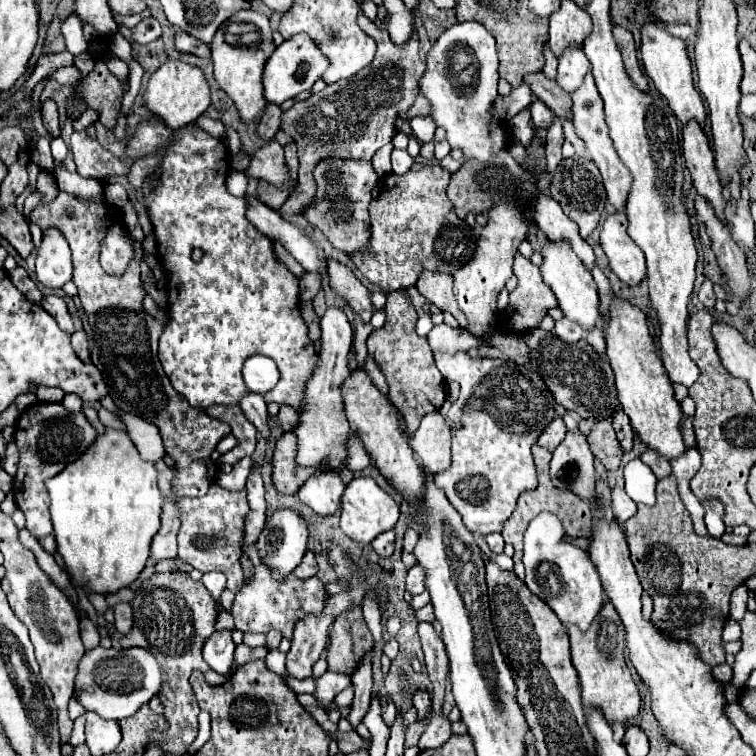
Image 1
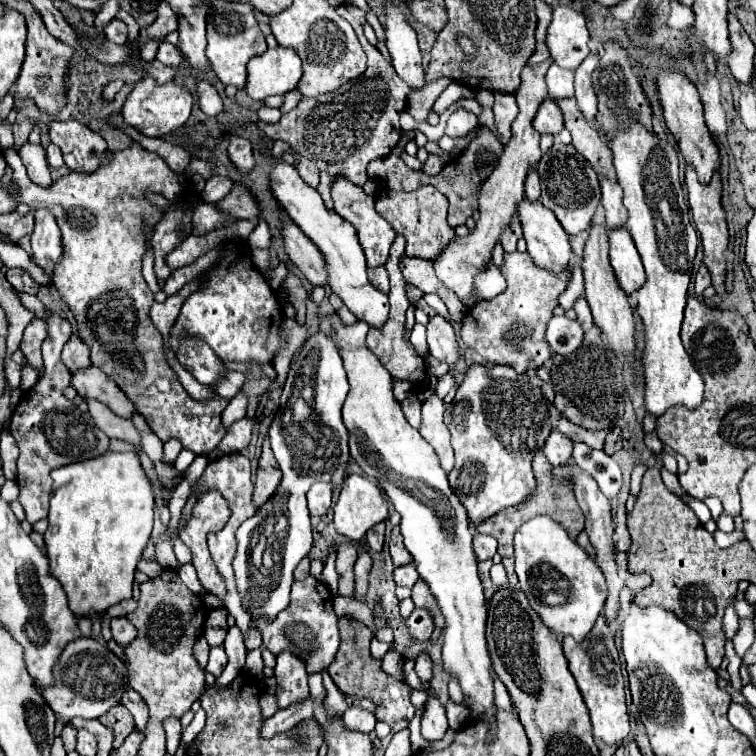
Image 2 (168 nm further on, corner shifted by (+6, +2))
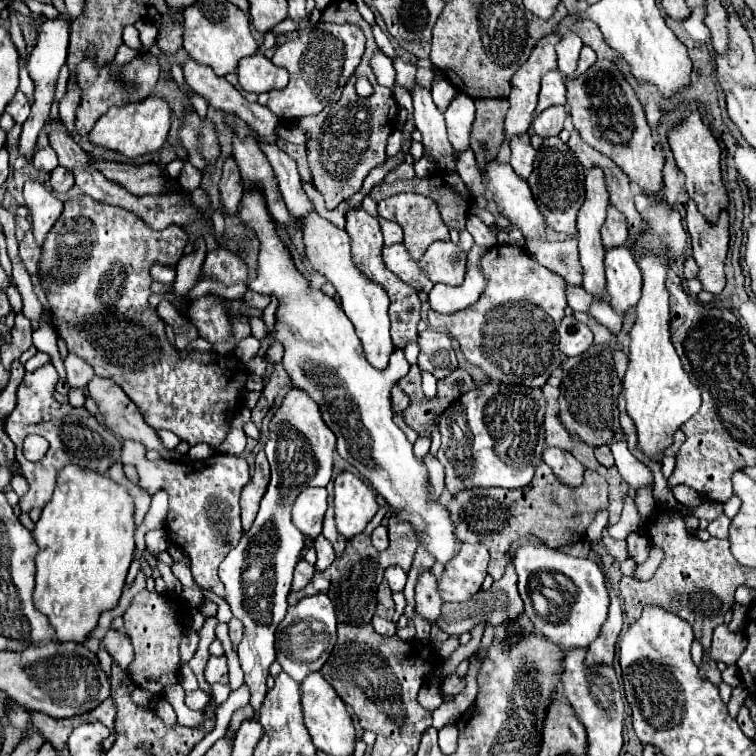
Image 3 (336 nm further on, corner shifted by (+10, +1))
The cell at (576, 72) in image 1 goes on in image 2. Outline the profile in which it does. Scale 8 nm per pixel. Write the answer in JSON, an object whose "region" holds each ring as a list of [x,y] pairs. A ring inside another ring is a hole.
{"region":[[[552,65],[546,73],[546,85],[548,85],[548,95],[552,99],[572,97],[574,95],[574,71]]]}

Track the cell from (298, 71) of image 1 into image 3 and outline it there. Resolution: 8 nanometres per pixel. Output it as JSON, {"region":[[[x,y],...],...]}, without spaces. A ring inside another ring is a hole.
{"region":[[[254,54],[238,64],[238,82],[246,92],[262,94],[288,84],[288,70],[274,66],[266,56]]]}

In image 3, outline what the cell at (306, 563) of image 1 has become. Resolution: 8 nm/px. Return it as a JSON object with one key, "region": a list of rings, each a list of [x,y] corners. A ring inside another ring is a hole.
{"region":[[[300,560],[296,564],[296,570],[294,570],[294,582],[292,582],[292,590],[302,590],[314,576],[316,568],[312,564],[308,564],[306,560]]]}

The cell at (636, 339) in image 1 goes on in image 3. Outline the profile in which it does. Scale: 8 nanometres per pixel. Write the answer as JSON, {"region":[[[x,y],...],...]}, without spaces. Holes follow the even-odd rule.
{"region":[[[594,166],[590,170],[584,172],[586,174],[586,200],[578,212],[578,246],[580,246],[580,264],[584,270],[584,290],[596,298],[604,298],[606,296],[606,278],[604,278],[604,246],[600,242],[600,228],[606,220],[606,208],[608,208],[608,190],[606,190],[606,182],[604,182],[604,172]]]}

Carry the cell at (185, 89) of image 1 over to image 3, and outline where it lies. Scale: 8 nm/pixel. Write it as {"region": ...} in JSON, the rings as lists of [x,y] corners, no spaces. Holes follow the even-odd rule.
{"region":[[[148,96],[142,102],[134,102],[134,104],[126,104],[122,108],[110,108],[92,128],[90,132],[90,142],[94,142],[96,146],[102,146],[106,150],[114,150],[124,154],[126,158],[134,160],[138,156],[144,154],[152,154],[158,152],[168,136],[170,130],[170,106],[164,98],[156,98],[156,96]]]}

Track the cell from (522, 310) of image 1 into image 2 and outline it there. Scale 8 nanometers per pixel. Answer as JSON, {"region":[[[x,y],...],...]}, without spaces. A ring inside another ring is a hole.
{"region":[[[504,253],[504,269],[502,275],[508,281],[508,287],[504,293],[500,293],[498,297],[490,299],[490,301],[480,301],[474,309],[466,311],[464,321],[462,321],[462,341],[466,347],[470,347],[472,351],[480,353],[484,359],[488,359],[488,363],[502,363],[502,365],[510,365],[514,367],[518,373],[526,373],[526,371],[534,371],[536,367],[540,367],[542,363],[546,363],[550,359],[550,349],[548,349],[548,341],[544,337],[546,333],[546,325],[552,317],[552,309],[558,305],[558,295],[566,289],[566,281],[562,281],[560,277],[546,273],[544,269],[538,269],[528,253]]]}

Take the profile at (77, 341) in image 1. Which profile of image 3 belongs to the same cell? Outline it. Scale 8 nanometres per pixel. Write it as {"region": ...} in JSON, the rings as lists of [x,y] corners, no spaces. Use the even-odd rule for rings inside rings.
{"region":[[[68,354],[66,362],[66,380],[72,388],[86,388],[86,384],[92,380],[94,370],[92,366],[88,366],[82,358],[78,358],[76,354]]]}

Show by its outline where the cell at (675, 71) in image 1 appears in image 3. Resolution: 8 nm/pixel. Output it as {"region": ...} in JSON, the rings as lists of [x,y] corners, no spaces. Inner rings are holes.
{"region":[[[692,112],[680,126],[674,126],[668,134],[672,154],[676,158],[678,170],[686,176],[686,192],[688,198],[696,202],[696,208],[700,214],[710,222],[716,224],[722,210],[728,208],[728,190],[722,184],[722,172],[720,172],[720,146],[716,138],[712,136],[710,128],[702,122],[700,112]]]}

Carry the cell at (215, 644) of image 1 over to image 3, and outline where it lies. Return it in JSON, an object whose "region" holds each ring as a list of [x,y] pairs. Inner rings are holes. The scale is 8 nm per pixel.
{"region":[[[210,656],[208,664],[206,664],[206,670],[204,670],[204,676],[206,676],[206,682],[208,684],[228,684],[228,668],[226,668],[226,658],[216,658],[216,656]]]}

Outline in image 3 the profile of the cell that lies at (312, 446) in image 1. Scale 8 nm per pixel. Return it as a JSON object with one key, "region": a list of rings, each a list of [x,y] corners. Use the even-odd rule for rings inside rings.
{"region":[[[292,388],[270,422],[270,440],[264,450],[270,462],[272,480],[252,528],[220,564],[220,580],[226,588],[224,600],[232,614],[244,624],[244,638],[236,652],[244,670],[244,684],[250,688],[250,706],[254,708],[252,720],[258,718],[258,710],[266,696],[268,668],[276,658],[274,632],[286,616],[286,596],[290,592],[292,572],[304,548],[304,534],[296,530],[290,520],[292,500],[296,500],[302,488],[326,486],[330,482],[336,436],[324,424],[318,404],[304,390]],[[254,560],[266,560],[266,566],[254,570]]]}

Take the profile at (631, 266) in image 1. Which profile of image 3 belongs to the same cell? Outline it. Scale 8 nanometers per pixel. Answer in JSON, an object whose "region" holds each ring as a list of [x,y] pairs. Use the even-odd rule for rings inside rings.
{"region":[[[628,246],[606,250],[606,290],[610,294],[610,306],[616,312],[626,312],[640,300],[642,278],[640,268]]]}

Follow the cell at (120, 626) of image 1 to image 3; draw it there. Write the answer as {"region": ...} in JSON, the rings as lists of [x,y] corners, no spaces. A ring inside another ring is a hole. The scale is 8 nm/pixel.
{"region":[[[108,630],[108,634],[102,638],[100,642],[108,654],[114,658],[114,662],[126,670],[128,664],[132,662],[134,658],[134,650],[132,650],[132,644],[130,644],[130,638],[124,634],[124,632],[116,632],[116,630]]]}

